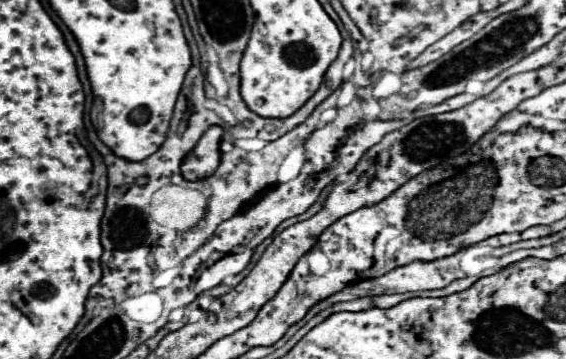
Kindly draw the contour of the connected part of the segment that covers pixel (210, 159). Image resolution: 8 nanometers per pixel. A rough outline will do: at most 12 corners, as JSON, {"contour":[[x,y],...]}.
{"contour":[[223,128],[203,134],[193,160],[183,164],[187,180],[211,176],[221,160]]}

